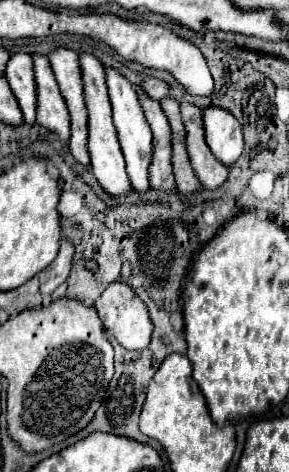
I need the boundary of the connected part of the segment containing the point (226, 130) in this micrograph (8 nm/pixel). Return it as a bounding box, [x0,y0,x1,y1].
[202,106,244,166]

